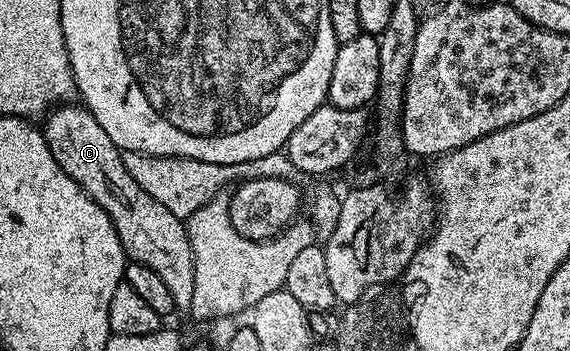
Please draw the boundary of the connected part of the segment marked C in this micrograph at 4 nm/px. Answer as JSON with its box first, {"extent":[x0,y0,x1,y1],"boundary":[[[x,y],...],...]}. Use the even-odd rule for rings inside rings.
{"extent":[41,102,196,314],"boundary":[[[67,102],[57,105],[45,113],[45,120],[46,124],[41,125],[42,137],[48,142],[48,150],[52,150],[52,158],[56,158],[60,170],[64,170],[64,174],[68,174],[68,178],[72,178],[79,184],[92,198],[92,202],[96,202],[96,206],[100,206],[100,210],[108,214],[127,257],[135,264],[148,266],[148,270],[156,270],[156,274],[160,274],[164,286],[168,286],[172,294],[175,309],[179,313],[182,311],[182,314],[189,313],[192,306],[192,289],[196,282],[196,270],[185,223],[136,184],[124,168],[122,149],[112,142],[112,138],[108,138],[108,134],[104,134],[104,126],[100,126],[100,122],[96,122],[94,115],[81,103]]]}

